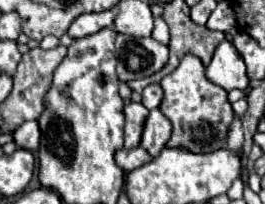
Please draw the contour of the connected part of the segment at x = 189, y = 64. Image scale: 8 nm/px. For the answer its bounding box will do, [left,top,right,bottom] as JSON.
[159,55,233,151]

